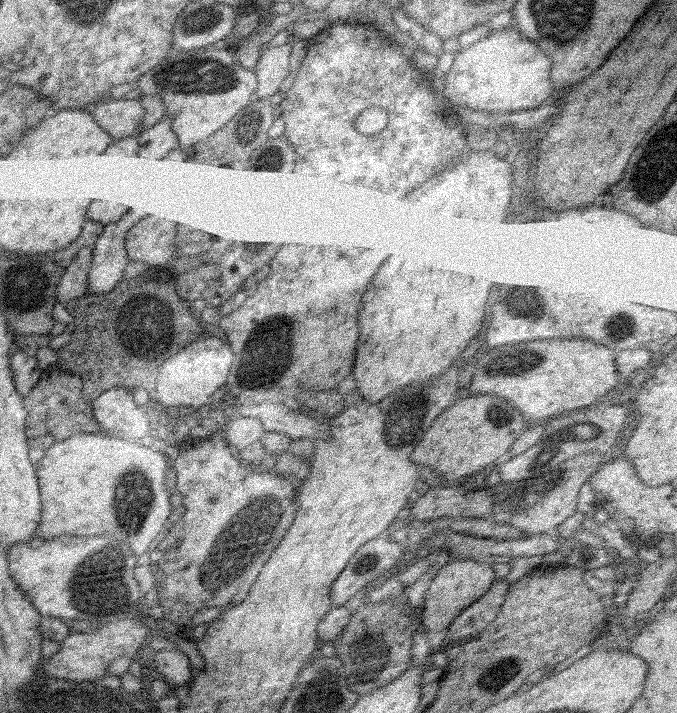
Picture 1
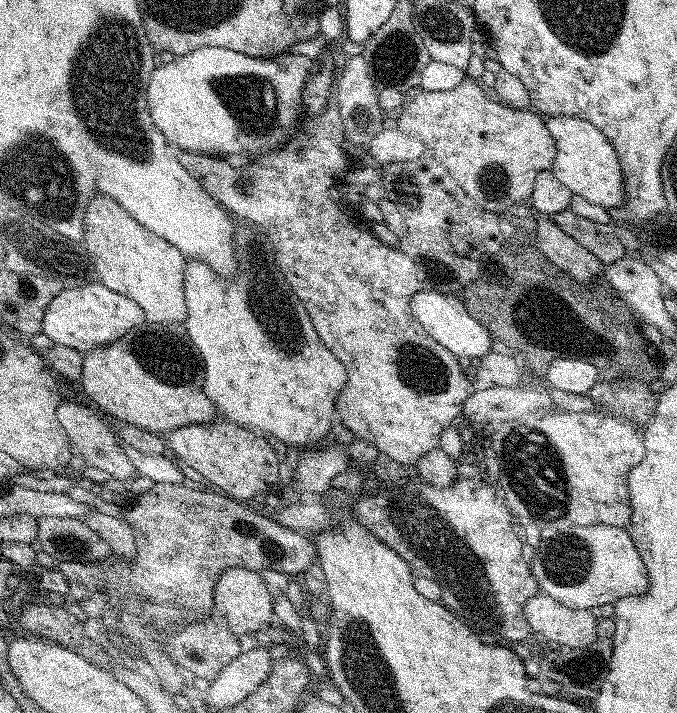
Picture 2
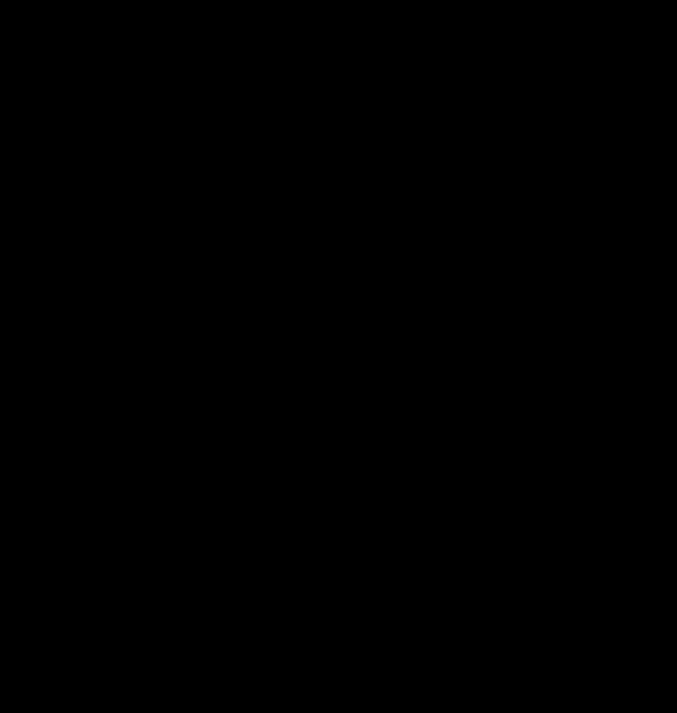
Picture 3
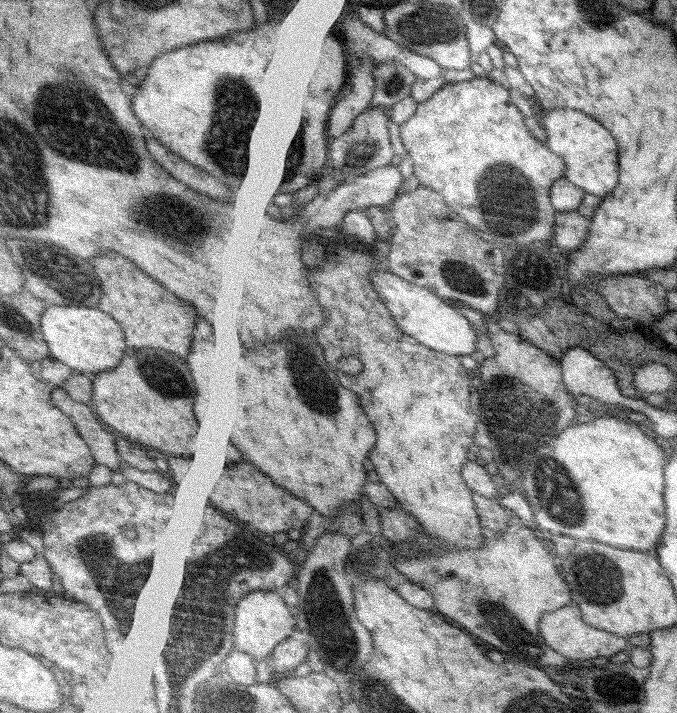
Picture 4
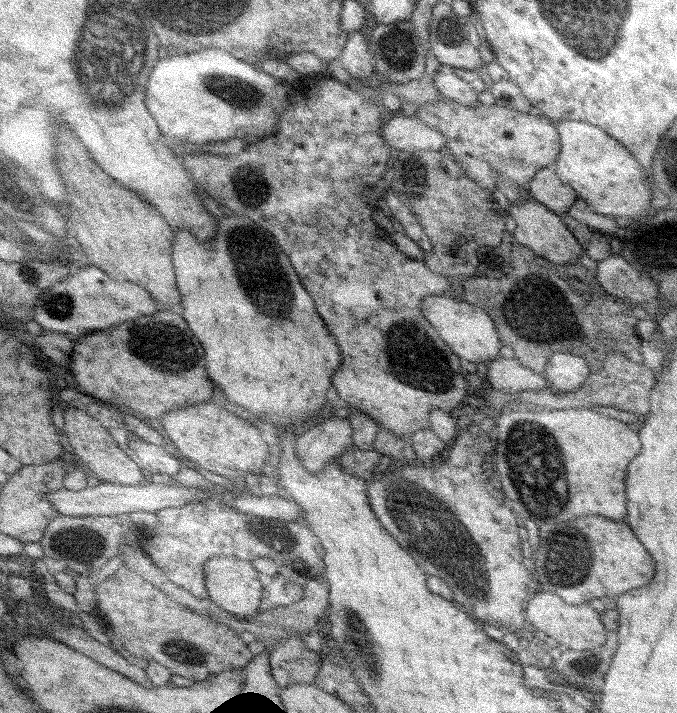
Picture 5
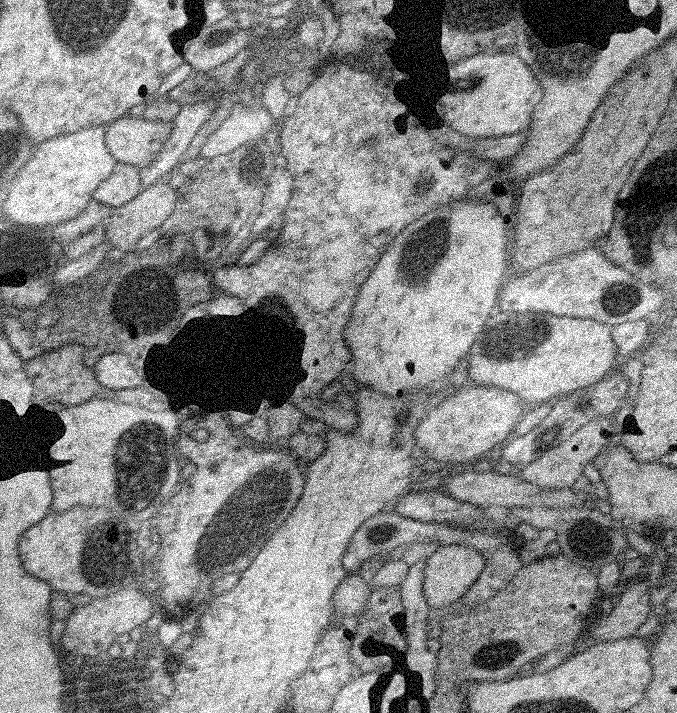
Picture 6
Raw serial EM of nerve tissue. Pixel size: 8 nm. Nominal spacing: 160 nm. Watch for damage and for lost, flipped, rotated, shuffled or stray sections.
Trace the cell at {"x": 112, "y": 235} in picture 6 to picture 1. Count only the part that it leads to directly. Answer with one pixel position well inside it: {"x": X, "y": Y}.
{"x": 152, "y": 240}

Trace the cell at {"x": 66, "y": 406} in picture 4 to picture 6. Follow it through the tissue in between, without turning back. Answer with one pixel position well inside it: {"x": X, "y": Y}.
{"x": 560, "y": 468}

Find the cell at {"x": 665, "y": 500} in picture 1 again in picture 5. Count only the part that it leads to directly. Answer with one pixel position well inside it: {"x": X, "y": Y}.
{"x": 23, "y": 510}

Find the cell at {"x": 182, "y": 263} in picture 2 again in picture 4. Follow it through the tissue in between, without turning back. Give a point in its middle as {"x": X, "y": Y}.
{"x": 151, "y": 316}

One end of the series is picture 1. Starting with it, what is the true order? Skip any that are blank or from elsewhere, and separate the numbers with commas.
1, 6, 5, 2, 4

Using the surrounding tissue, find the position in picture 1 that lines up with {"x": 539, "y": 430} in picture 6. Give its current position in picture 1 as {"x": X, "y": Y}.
{"x": 535, "y": 457}

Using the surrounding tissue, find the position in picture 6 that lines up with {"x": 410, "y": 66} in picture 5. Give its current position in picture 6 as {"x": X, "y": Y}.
{"x": 266, "y": 66}

